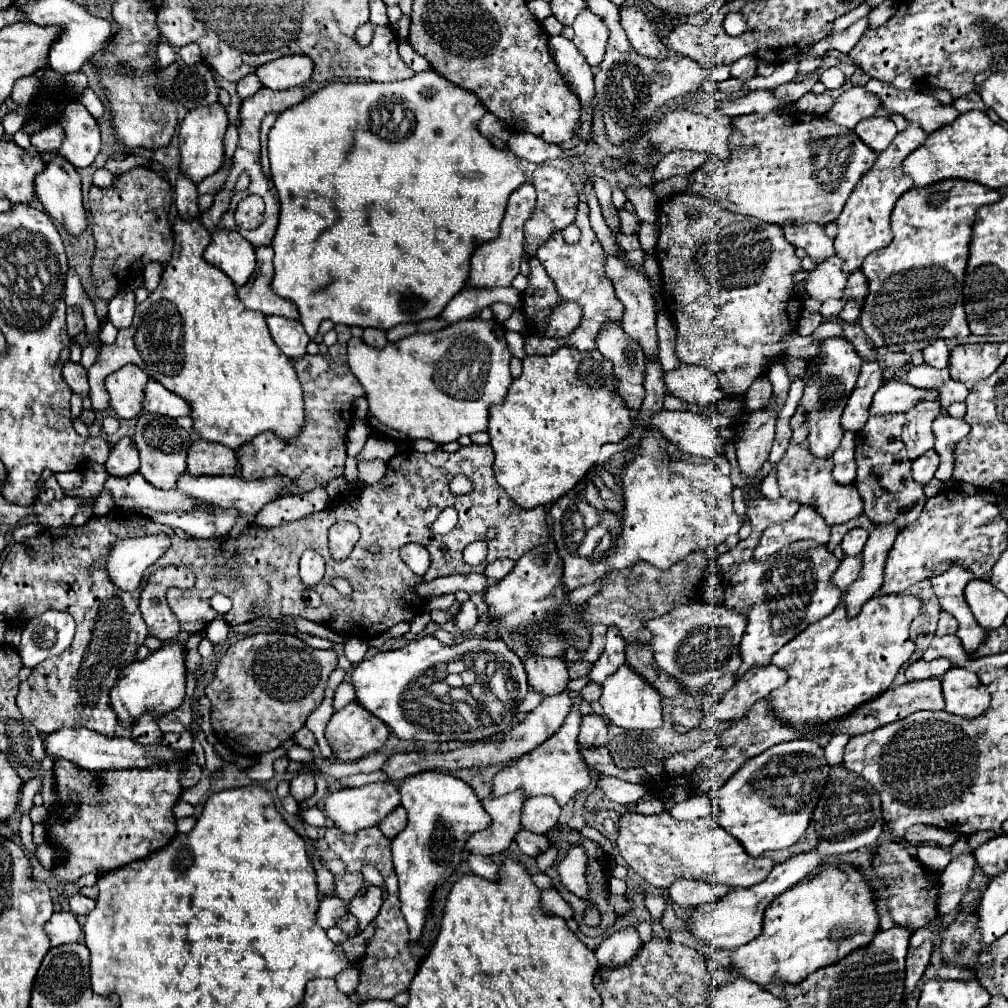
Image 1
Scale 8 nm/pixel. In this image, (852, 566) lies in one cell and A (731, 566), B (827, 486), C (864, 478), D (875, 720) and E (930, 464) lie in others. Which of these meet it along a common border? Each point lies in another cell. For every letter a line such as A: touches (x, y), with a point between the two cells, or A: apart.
A: touches (835, 583)
B: apart
C: apart
D: apart
E: apart

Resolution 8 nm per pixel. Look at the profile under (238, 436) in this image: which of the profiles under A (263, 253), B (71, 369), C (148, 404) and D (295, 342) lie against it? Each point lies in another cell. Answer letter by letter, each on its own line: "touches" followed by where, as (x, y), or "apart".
A: touches (246, 306)
B: touches (88, 383)
C: touches (172, 392)
D: touches (275, 341)

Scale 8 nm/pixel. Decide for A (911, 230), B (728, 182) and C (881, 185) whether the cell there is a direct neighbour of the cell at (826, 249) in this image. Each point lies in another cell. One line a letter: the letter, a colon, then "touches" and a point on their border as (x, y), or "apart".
A: apart
B: touches (802, 224)
C: touches (835, 248)

